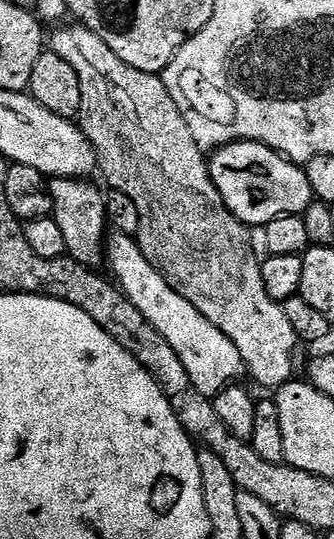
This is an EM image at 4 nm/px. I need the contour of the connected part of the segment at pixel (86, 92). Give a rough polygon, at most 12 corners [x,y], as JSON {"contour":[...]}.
{"contour":[[81,23],[48,45],[76,124],[140,211],[144,259],[256,384],[296,331],[159,74]]}

